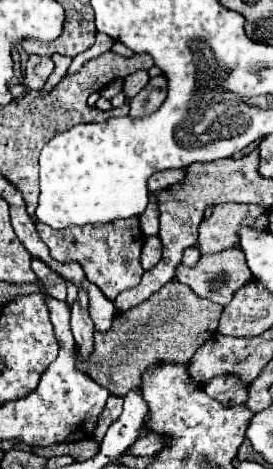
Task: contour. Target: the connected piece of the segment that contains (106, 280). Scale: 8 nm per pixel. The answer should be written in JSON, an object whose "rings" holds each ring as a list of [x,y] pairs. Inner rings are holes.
{"rings":[[[139,217],[115,219],[103,225],[85,225],[85,227],[69,227],[69,229],[49,229],[45,223],[35,223],[41,241],[49,247],[51,257],[57,261],[77,261],[87,279],[95,283],[107,299],[115,299],[121,291],[135,287],[141,281],[143,267],[139,263],[141,247],[143,247],[143,231],[139,227]]]}

